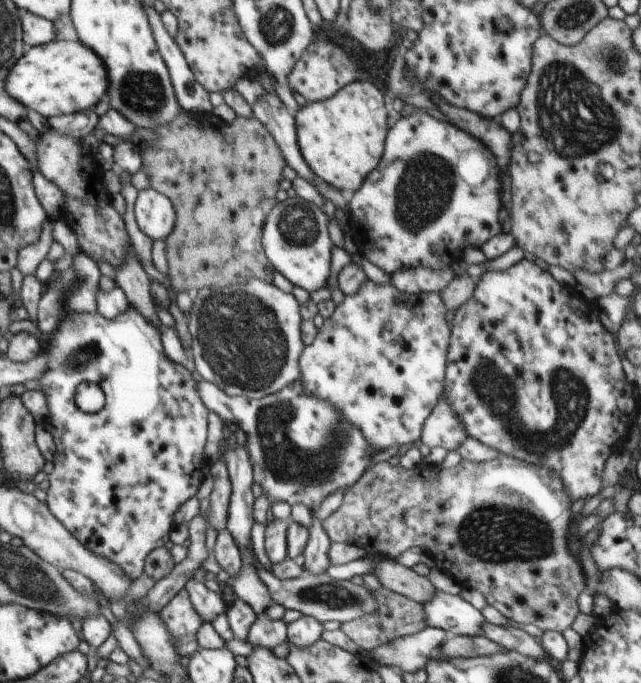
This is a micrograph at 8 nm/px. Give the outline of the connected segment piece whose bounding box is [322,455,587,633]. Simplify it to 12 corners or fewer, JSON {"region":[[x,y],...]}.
{"region":[[505,455],[369,467],[331,543],[436,558],[562,633],[586,575],[562,478]]}

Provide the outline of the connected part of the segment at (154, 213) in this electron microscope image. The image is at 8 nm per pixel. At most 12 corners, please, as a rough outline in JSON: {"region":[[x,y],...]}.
{"region":[[151,187],[138,192],[134,215],[152,241],[176,228],[173,203]]}

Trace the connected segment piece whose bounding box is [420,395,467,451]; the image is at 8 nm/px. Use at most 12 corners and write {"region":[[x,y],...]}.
{"region":[[442,395],[421,433],[421,444],[447,451],[466,430]]}

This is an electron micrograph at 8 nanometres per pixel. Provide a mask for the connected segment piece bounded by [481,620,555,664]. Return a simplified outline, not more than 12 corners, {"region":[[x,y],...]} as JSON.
{"region":[[484,620],[481,635],[533,660],[548,659],[534,636]]}

